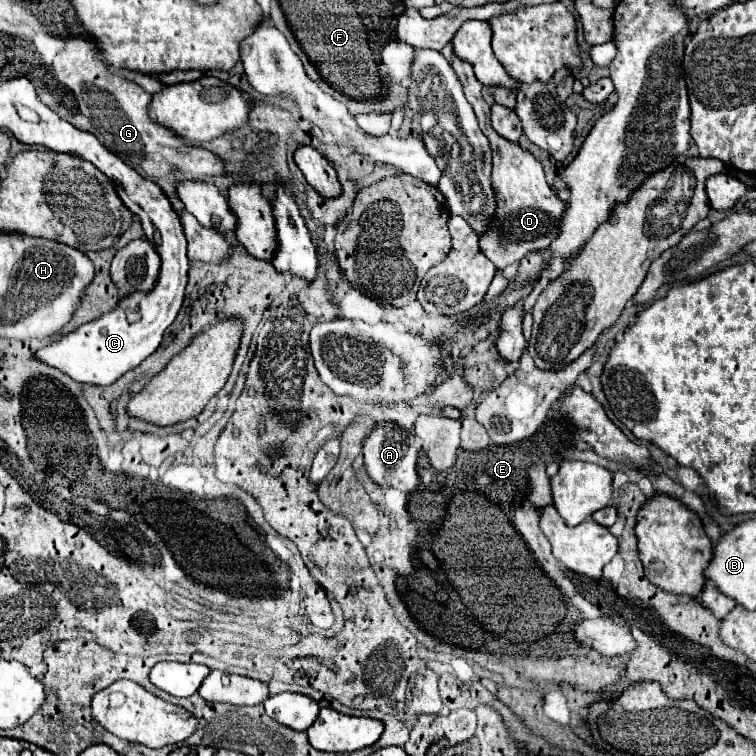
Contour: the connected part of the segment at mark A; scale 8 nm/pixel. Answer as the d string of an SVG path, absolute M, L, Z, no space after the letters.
M385 423L385 425L371 429L371 433L367 435L365 445L363 445L363 457L365 457L365 469L373 483L393 487L403 493L411 493L417 489L419 477L415 471L415 461L417 461L415 437L409 435L409 431L401 429L399 425Z

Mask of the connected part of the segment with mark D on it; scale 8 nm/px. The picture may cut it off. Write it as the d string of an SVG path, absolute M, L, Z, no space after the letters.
M451 55L451 65L463 83L463 93L467 101L473 105L475 115L479 119L481 131L487 135L491 151L493 151L493 191L497 201L497 217L493 217L493 225L479 237L479 247L489 257L497 269L505 269L511 263L517 263L531 251L545 251L551 241L557 237L557 229L561 223L561 215L565 211L565 203L557 199L555 191L547 185L541 163L517 143L511 143L497 135L491 127L491 107L483 101L481 89L483 85L473 75L473 69L467 63L461 63L455 55Z

